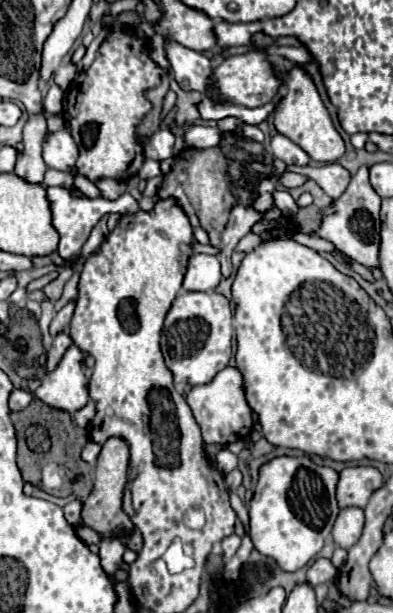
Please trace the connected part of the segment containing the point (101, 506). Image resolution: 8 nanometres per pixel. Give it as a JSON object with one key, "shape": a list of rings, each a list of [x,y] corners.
{"shape":[[[108,438],[106,444],[102,446],[102,452],[98,456],[96,464],[96,478],[94,478],[94,488],[90,496],[84,500],[82,506],[82,522],[84,526],[96,530],[98,534],[122,534],[122,532],[132,532],[134,524],[122,510],[122,492],[126,484],[126,470],[128,470],[128,444],[122,438]]]}

